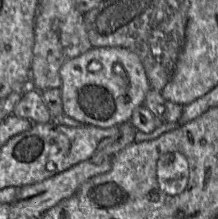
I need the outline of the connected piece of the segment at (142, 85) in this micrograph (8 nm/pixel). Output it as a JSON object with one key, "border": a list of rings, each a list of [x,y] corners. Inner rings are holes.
{"border":[[[92,47],[87,52],[67,60],[59,70],[61,78],[61,99],[63,114],[83,125],[109,128],[130,121],[133,111],[143,105],[145,96],[150,89],[149,80],[137,54],[123,47]],[[91,61],[98,61],[101,69],[90,72],[87,67]]]}

